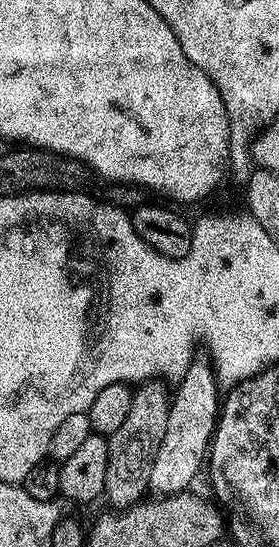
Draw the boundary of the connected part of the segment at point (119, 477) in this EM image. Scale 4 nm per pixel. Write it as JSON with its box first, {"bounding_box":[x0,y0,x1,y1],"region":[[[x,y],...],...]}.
{"bounding_box":[102,379,171,510],"region":[[[158,379],[139,384],[133,390],[132,408],[129,409],[124,424],[116,432],[109,434],[102,497],[113,510],[129,509],[145,496],[144,491],[147,492],[149,488],[154,456],[168,427],[171,394],[168,389],[166,393],[165,388],[167,386]]]}

